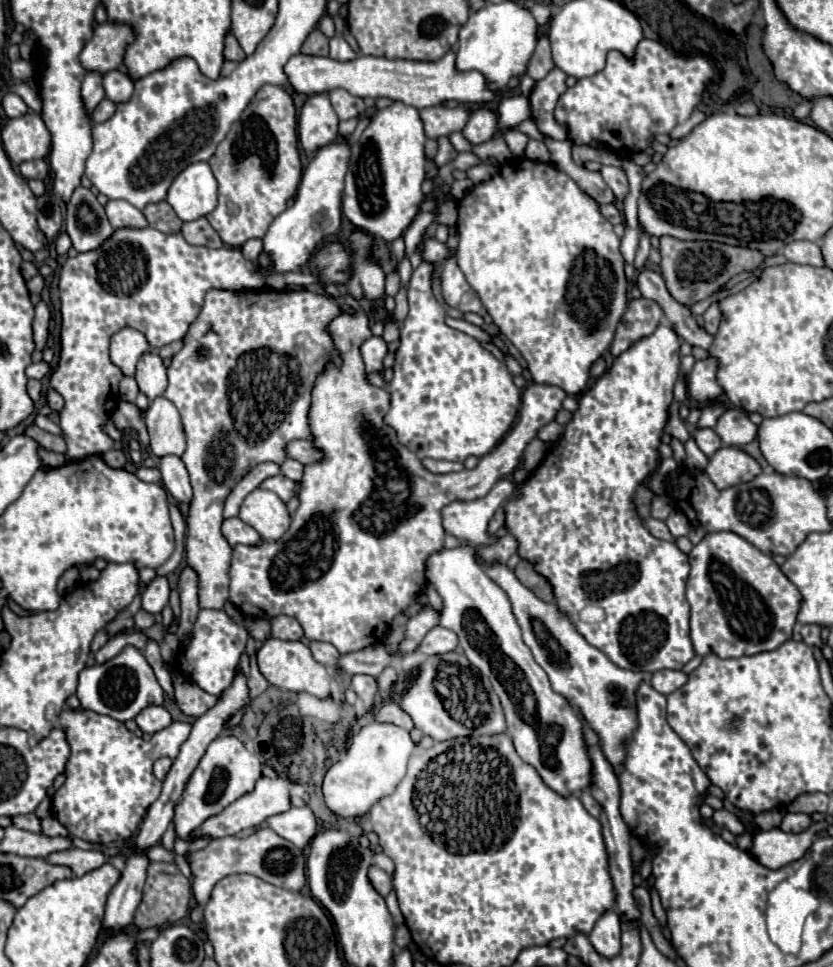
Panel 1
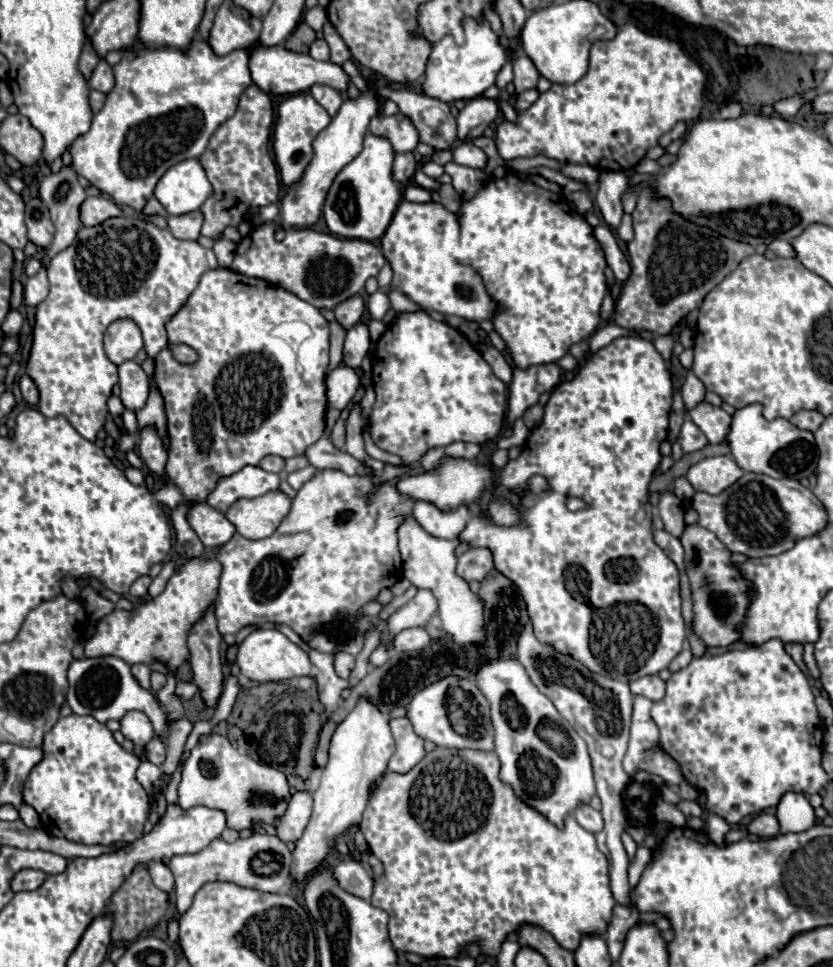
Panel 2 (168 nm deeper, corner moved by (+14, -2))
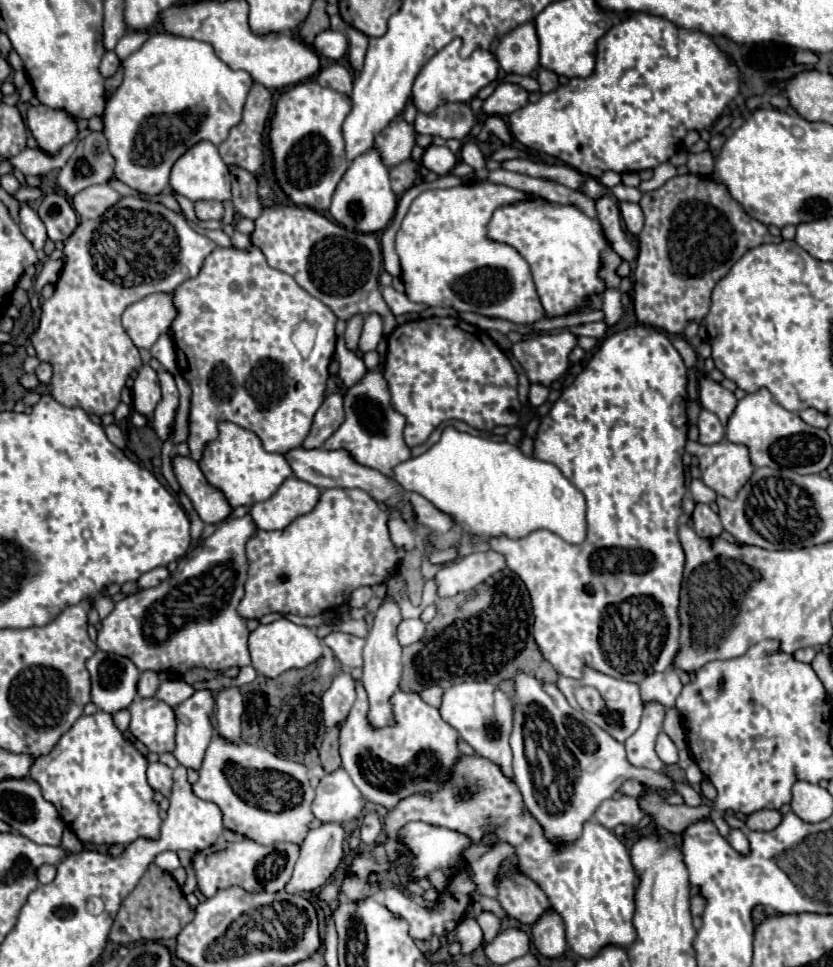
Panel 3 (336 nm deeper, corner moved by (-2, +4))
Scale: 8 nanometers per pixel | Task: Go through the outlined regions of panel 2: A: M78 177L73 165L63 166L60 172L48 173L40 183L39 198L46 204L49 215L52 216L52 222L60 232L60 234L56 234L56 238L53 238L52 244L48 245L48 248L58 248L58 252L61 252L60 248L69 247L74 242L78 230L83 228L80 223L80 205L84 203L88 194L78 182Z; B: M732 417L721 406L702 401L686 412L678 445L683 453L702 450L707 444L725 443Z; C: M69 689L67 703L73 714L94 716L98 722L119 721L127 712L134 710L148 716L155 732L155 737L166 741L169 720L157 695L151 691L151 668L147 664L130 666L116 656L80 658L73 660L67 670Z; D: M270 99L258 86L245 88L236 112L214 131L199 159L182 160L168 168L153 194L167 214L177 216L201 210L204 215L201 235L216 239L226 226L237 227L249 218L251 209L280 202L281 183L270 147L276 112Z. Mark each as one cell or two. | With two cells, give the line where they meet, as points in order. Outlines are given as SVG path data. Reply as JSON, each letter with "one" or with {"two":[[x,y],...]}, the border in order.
{"A":"one","B":{"two":[[686,416],[691,419],[709,442]]},"C":{"two":[[131,666],[131,674],[135,680],[142,687],[150,691]]},"D":{"two":[[199,159],[198,161],[203,167],[212,193],[198,208]]}}

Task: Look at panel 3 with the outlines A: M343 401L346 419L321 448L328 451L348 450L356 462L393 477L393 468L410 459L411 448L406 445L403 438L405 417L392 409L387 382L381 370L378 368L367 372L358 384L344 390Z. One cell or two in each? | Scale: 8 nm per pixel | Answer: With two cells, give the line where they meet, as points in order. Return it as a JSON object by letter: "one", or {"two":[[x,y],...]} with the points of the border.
{"A":"one"}

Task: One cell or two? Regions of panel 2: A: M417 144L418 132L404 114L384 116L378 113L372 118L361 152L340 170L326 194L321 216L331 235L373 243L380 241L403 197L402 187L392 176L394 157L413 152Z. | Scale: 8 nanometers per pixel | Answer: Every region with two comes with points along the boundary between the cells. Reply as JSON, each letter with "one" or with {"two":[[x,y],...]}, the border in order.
{"A":{"two":[[369,133],[384,137],[395,154]]}}

